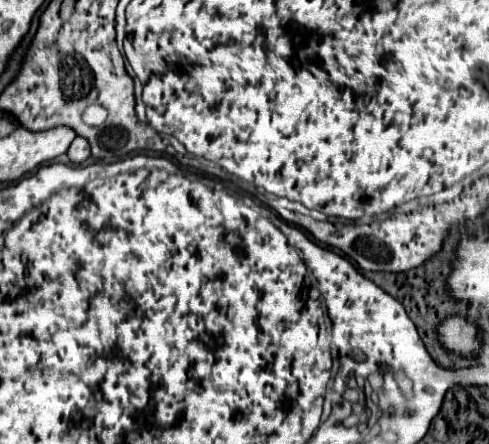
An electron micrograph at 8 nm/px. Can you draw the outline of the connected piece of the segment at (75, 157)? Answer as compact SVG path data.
M77 136L77 138L71 142L71 146L69 146L69 150L67 150L67 156L69 156L71 162L83 164L83 162L91 156L91 148L89 148L87 140L83 140L81 136Z

